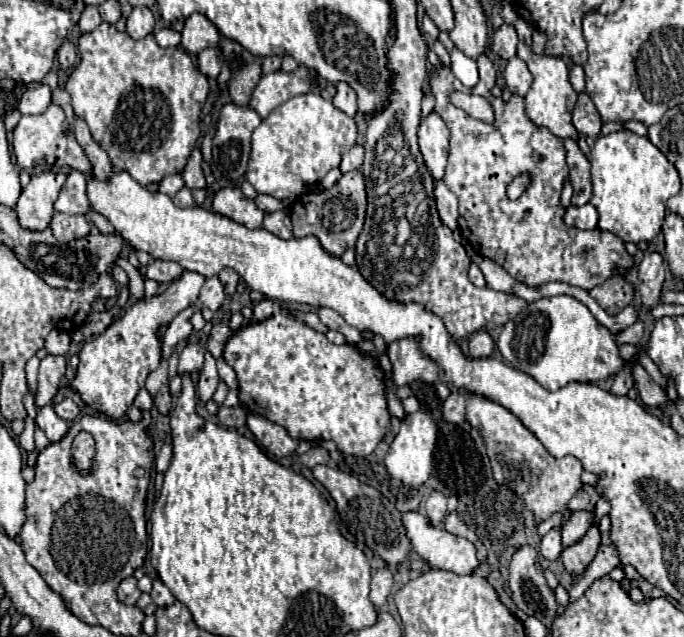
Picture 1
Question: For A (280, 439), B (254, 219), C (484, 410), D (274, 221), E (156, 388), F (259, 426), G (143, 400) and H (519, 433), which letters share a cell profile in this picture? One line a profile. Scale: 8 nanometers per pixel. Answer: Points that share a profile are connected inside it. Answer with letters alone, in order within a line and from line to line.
A F
B
C H
D
E
G

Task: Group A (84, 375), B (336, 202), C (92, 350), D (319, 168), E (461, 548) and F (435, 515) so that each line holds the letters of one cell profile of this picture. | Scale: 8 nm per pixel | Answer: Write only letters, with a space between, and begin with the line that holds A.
A C
B
D
E
F

